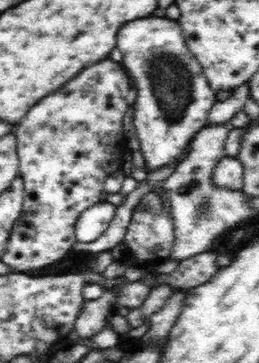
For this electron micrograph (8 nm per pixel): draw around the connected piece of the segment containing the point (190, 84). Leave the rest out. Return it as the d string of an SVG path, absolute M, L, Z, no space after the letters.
M166 16L132 20L118 32L118 50L123 56L121 64L126 64L131 84L137 90L133 119L144 164L150 170L162 168L174 162L192 142L190 138L206 126L212 105L218 102L216 93L185 43L178 21Z

